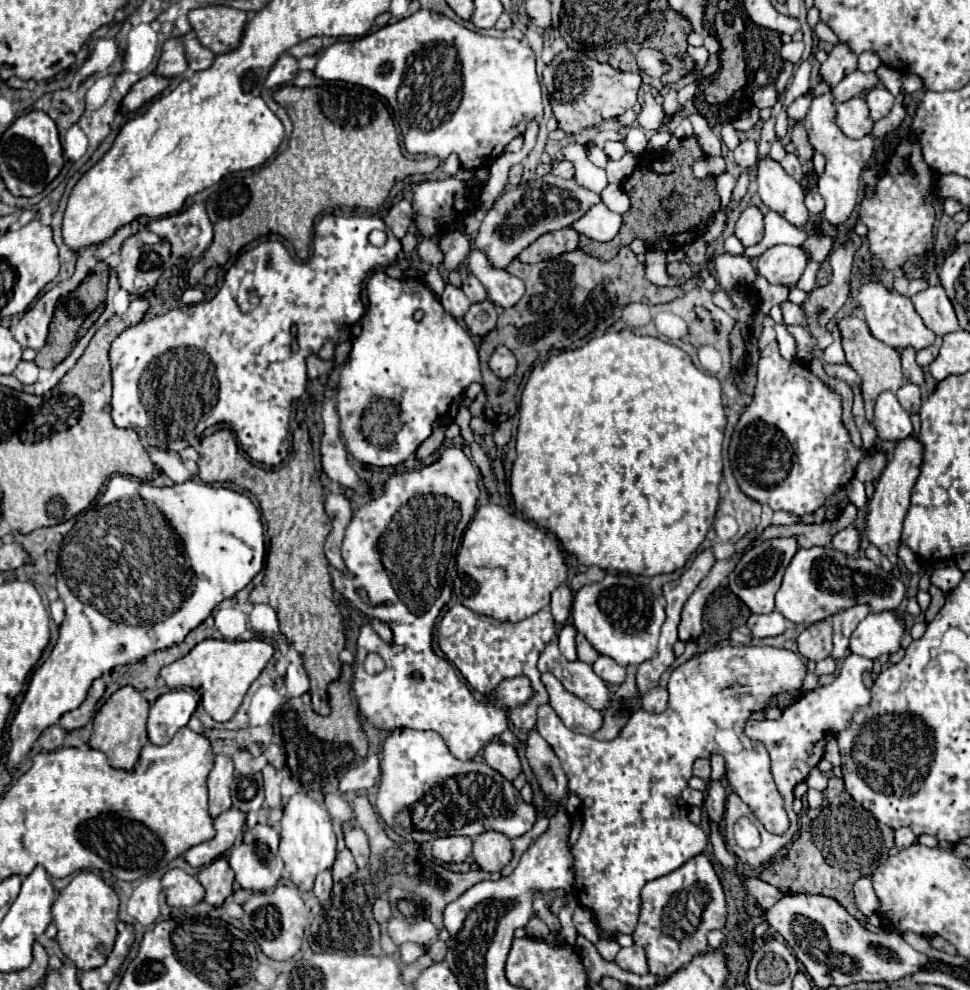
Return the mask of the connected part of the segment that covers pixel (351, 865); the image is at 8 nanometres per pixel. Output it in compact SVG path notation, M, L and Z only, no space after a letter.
M349 849L339 851L337 859L335 859L335 865L333 865L333 879L335 879L335 883L351 877L355 871L357 871L357 863L355 863L351 851Z

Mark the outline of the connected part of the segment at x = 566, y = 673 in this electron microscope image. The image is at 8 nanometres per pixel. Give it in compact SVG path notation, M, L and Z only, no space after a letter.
M549 643L545 647L545 653L539 657L539 669L541 673L553 673L569 693L577 695L579 699L587 701L591 707L603 711L609 705L609 691L601 677L595 675L593 667L583 661L569 661L565 659L557 649L557 643Z

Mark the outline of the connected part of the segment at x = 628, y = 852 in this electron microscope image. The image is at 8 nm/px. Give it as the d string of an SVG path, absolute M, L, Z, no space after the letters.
M733 631L731 635L731 641L739 643L739 645L745 645L745 647L721 647L717 649L717 645L705 651L705 653L699 653L695 655L689 663L677 667L673 673L671 673L671 679L669 679L669 709L661 715L655 715L655 713L647 713L645 709L639 709L633 713L633 717L629 719L629 723L625 725L625 729L611 741L597 741L589 735L581 735L581 733L575 733L571 729L567 729L563 725L563 721L557 717L557 713L549 707L549 705L543 705L539 711L537 711L537 731L541 733L541 737L553 747L555 755L559 755L559 761L563 765L563 771L569 779L569 789L573 793L577 793L581 797L581 803L583 803L583 829L581 829L581 837L579 841L573 845L573 855L575 855L575 889L573 889L573 895L577 899L577 903L581 907L587 907L595 921L597 921L597 927L601 929L601 935L605 939L615 939L619 933L633 933L635 931L635 925L637 925L637 917L639 917L639 909L641 909L641 889L647 881L653 881L657 877L663 877L675 869L679 869L683 863L687 863L689 859L697 857L699 853L703 853L707 849L707 835L703 831L699 831L697 825L693 825L689 819L687 819L687 805L683 803L681 799L681 791L687 787L687 781L691 779L691 765L697 757L711 757L713 753L721 753L725 757L725 763L727 763L727 779L729 779L729 785L731 789L737 789L737 795L749 805L749 809L753 811L753 815L763 823L763 827L775 835L783 835L787 829L789 829L789 817L787 817L787 811L783 807L783 797L781 793L777 791L777 785L773 781L773 775L771 775L771 763L769 763L769 755L767 755L767 749L759 743L759 741L751 741L743 727L745 727L745 721L749 719L749 713L751 711L765 711L769 705L773 705L775 697L781 693L781 691L799 691L801 685L803 685L803 679L805 679L805 673L807 673L807 667L805 663L799 659L797 653L789 651L789 649L779 649L779 647L753 647L749 645L751 643L751 637L739 633L739 631Z

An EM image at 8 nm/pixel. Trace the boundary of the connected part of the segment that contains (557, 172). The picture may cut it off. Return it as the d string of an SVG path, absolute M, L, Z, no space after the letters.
M559 161L551 165L551 175L561 177L561 179L573 179L573 165L569 161Z

